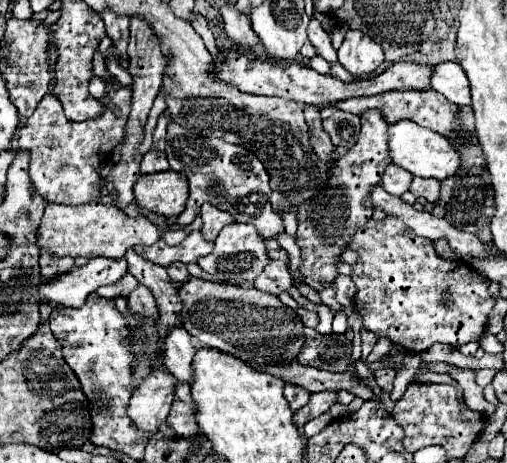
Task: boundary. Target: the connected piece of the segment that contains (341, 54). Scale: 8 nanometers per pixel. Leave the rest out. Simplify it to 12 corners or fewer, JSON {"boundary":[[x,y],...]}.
{"boundary":[[348,30],[338,62],[354,76],[384,62],[382,46]]}

